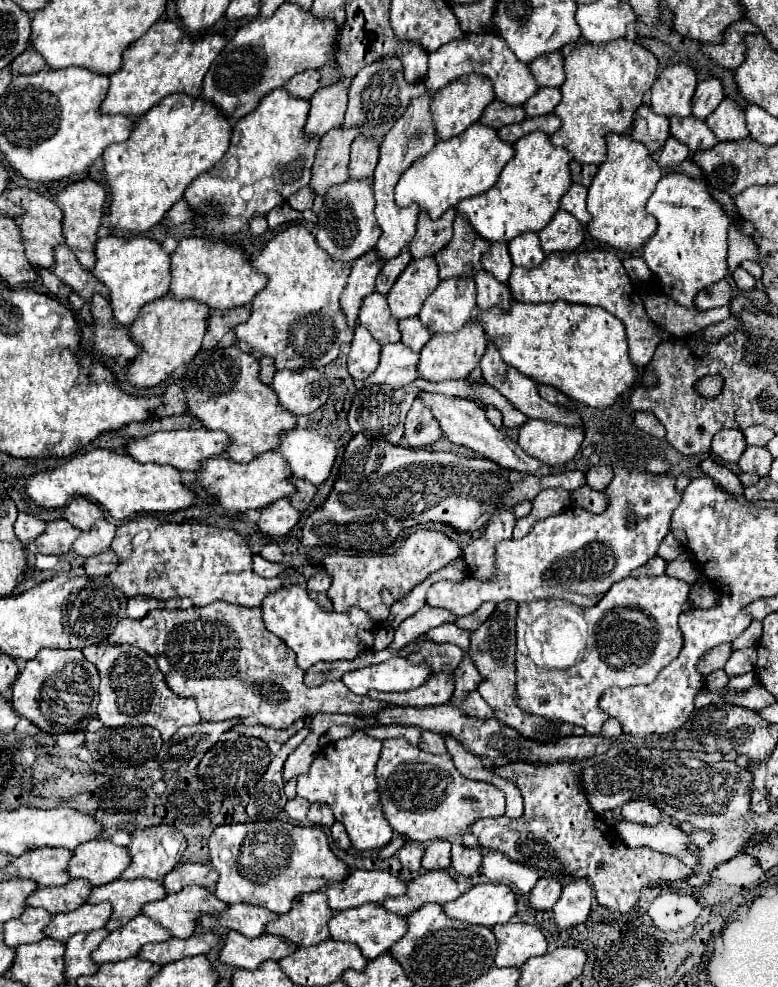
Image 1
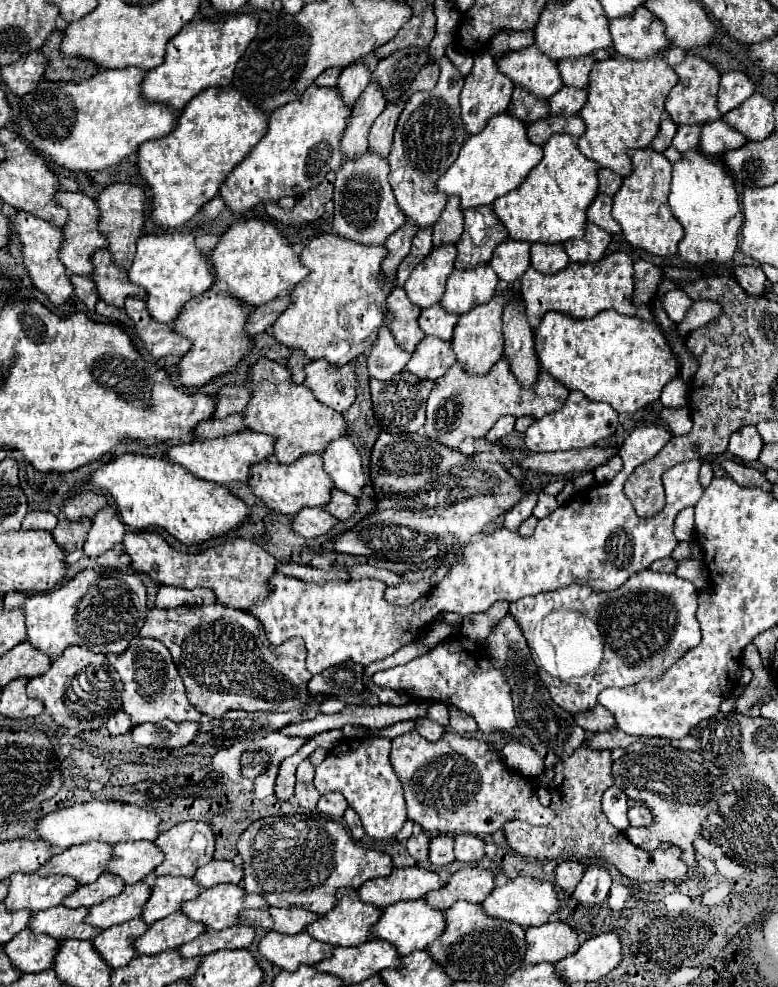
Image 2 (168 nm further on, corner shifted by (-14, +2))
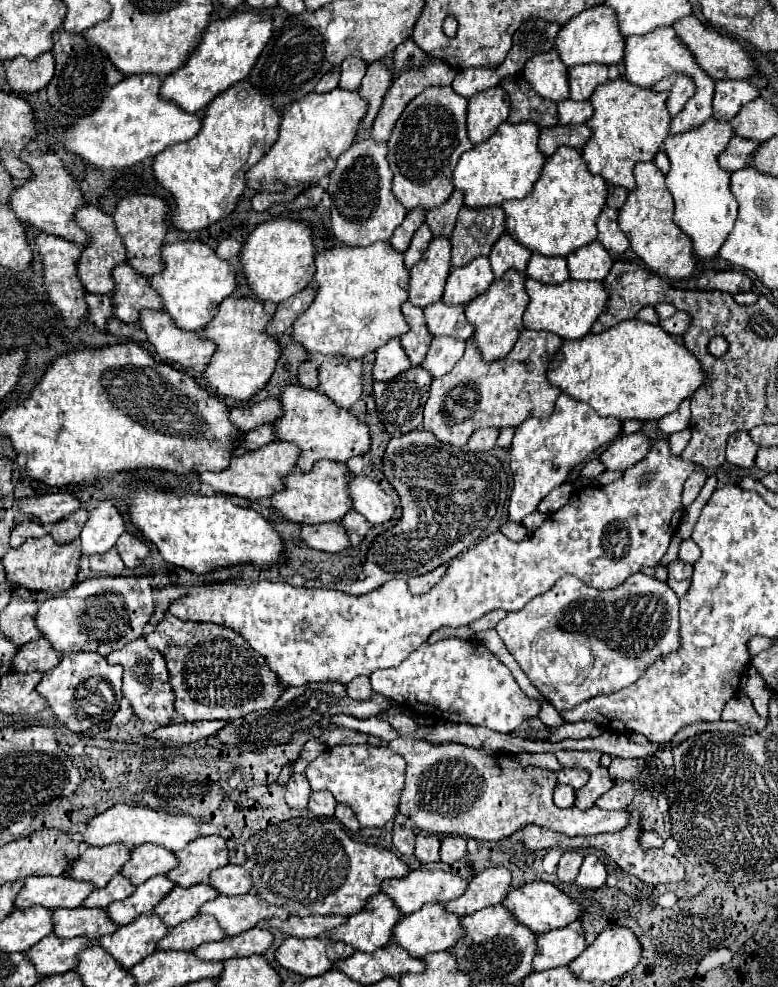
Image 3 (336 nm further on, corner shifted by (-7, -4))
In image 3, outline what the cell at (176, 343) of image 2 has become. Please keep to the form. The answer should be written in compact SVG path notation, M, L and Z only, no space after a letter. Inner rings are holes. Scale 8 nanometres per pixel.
M143 310L139 326L147 332L147 338L155 346L159 358L173 366L205 366L217 350L215 342L207 340L203 332L179 330L179 326L175 326L171 316L163 310Z

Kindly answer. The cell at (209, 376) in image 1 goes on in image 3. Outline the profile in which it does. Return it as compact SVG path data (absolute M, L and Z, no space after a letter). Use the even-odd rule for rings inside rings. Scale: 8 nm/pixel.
M287 386L279 400L285 406L283 418L275 422L275 436L279 440L293 442L301 448L299 464L297 468L307 472L313 468L313 464L321 458L347 462L353 456L363 456L371 448L371 436L369 426L361 422L357 416L353 416L349 410L343 410L331 402L325 394L319 390L309 390L303 386Z

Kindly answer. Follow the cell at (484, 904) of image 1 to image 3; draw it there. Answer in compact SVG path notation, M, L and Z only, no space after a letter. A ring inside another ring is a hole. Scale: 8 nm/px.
M531 882L511 890L511 894L507 894L507 898L503 900L503 906L507 906L515 914L515 918L521 924L529 926L535 934L545 934L549 930L565 928L583 914L583 906L573 896L569 896L567 892L549 882Z

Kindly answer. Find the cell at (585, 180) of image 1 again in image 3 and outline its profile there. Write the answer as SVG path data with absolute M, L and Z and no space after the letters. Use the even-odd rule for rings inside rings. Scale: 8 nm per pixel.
M611 186L609 188L609 200L607 200L607 204L611 206L611 208L615 208L615 210L619 210L625 202L627 202L627 190L625 188L619 188L619 186Z

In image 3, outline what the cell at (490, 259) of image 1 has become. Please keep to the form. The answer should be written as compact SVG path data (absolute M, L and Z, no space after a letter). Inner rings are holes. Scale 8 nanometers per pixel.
M503 234L503 238L495 242L489 254L495 278L501 278L509 268L525 270L529 258L531 258L531 250L527 250L525 246L519 246L519 242L511 238L511 234Z

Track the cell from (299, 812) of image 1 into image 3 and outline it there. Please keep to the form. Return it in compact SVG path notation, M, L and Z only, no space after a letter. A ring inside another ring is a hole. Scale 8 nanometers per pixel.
M291 774L287 786L285 786L285 800L291 808L307 808L307 800L309 800L311 788L309 782L305 778L305 774Z

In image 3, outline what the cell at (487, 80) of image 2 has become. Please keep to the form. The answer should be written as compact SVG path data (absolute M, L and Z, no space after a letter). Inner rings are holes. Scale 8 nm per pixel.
M495 86L489 90L483 90L475 94L469 100L469 110L467 110L467 130L469 130L469 140L473 144L481 144L489 138L499 124L503 124L509 116L509 102L505 96L505 90Z

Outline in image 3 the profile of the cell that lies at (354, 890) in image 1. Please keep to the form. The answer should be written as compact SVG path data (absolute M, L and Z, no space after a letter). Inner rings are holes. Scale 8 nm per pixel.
M413 870L405 878L383 882L383 892L395 900L403 914L419 910L427 902L449 902L467 890L467 878L457 872L443 870Z

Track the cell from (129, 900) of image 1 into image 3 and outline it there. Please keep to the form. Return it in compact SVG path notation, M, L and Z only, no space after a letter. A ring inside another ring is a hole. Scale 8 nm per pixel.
M195 884L191 888L179 888L171 890L157 906L155 914L167 924L167 926L177 926L185 920L191 920L199 914L201 906L213 898L217 898L219 892L215 892L213 886L209 884Z

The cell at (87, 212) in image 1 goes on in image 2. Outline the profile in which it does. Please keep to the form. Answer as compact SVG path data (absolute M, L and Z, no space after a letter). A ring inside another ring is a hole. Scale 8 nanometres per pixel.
M110 184L104 190L100 190L96 198L96 206L100 210L98 230L106 236L108 252L118 268L128 270L134 258L134 248L136 248L134 244L144 224L144 192L134 184Z

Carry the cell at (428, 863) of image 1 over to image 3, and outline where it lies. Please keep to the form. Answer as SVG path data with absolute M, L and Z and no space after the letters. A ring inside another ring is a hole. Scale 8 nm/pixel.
M417 832L417 836L415 836L415 858L421 864L439 862L439 836Z

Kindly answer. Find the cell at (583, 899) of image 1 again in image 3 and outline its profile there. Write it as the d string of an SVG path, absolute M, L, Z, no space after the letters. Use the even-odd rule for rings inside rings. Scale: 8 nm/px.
M587 854L575 882L579 888L601 888L605 884L605 878L607 878L605 864L595 854Z

